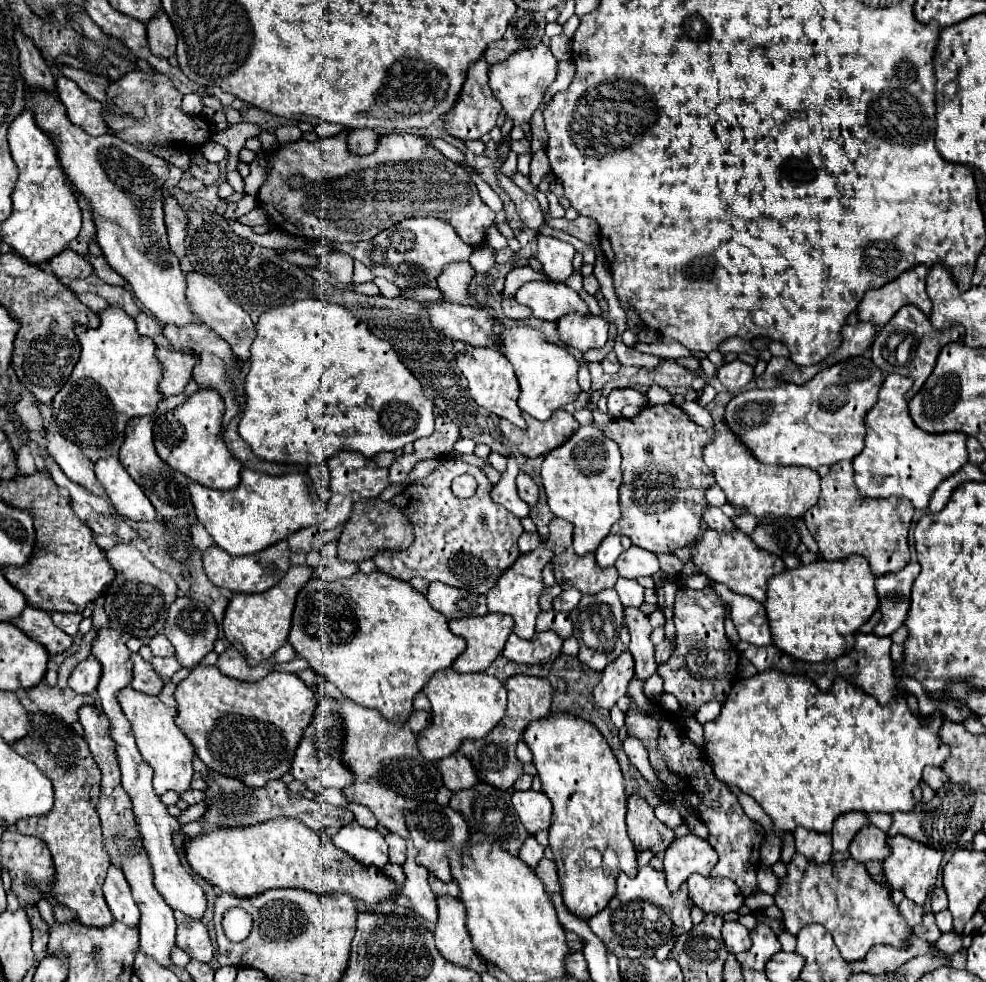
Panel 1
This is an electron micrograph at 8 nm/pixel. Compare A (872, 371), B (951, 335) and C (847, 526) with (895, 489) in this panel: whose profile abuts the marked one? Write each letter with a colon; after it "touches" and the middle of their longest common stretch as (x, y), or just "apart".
A: touches (864, 418)
B: touches (901, 374)
C: touches (878, 497)

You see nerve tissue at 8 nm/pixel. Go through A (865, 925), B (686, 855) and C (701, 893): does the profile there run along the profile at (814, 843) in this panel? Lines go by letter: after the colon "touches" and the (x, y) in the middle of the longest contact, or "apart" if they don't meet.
A: touches (811, 860)
B: apart
C: apart

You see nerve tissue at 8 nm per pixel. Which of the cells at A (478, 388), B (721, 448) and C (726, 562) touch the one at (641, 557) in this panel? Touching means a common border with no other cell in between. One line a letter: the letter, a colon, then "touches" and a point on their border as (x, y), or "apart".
A: apart
B: apart
C: apart

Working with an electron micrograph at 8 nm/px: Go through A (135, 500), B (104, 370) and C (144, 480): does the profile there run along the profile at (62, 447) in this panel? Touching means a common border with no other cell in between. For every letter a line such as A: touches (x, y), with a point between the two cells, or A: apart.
A: touches (95, 472)
B: touches (74, 444)
C: apart

